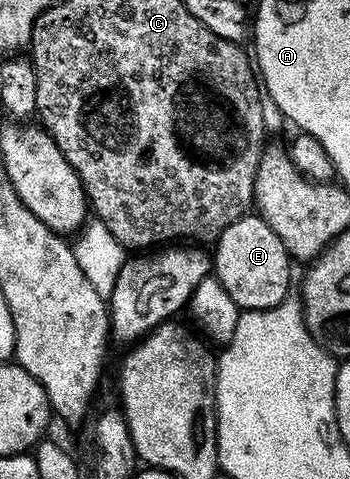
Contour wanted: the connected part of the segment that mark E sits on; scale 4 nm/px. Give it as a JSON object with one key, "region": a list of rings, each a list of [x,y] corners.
{"region":[[[250,212],[238,218],[219,236],[212,246],[212,274],[239,311],[274,309],[286,298],[292,285],[292,259],[286,245],[268,228],[266,221]]]}

